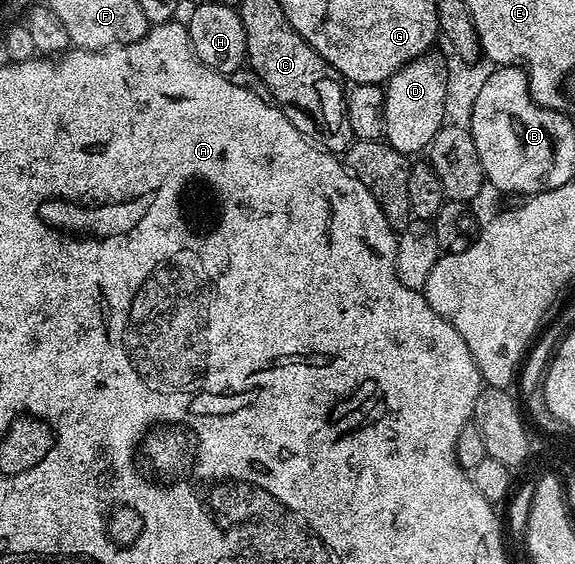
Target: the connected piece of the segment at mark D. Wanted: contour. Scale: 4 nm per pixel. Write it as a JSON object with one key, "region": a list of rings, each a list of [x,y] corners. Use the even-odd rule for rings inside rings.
{"region":[[[428,51],[408,61],[385,82],[385,131],[387,144],[397,151],[422,154],[444,124],[446,63],[439,51]]]}

